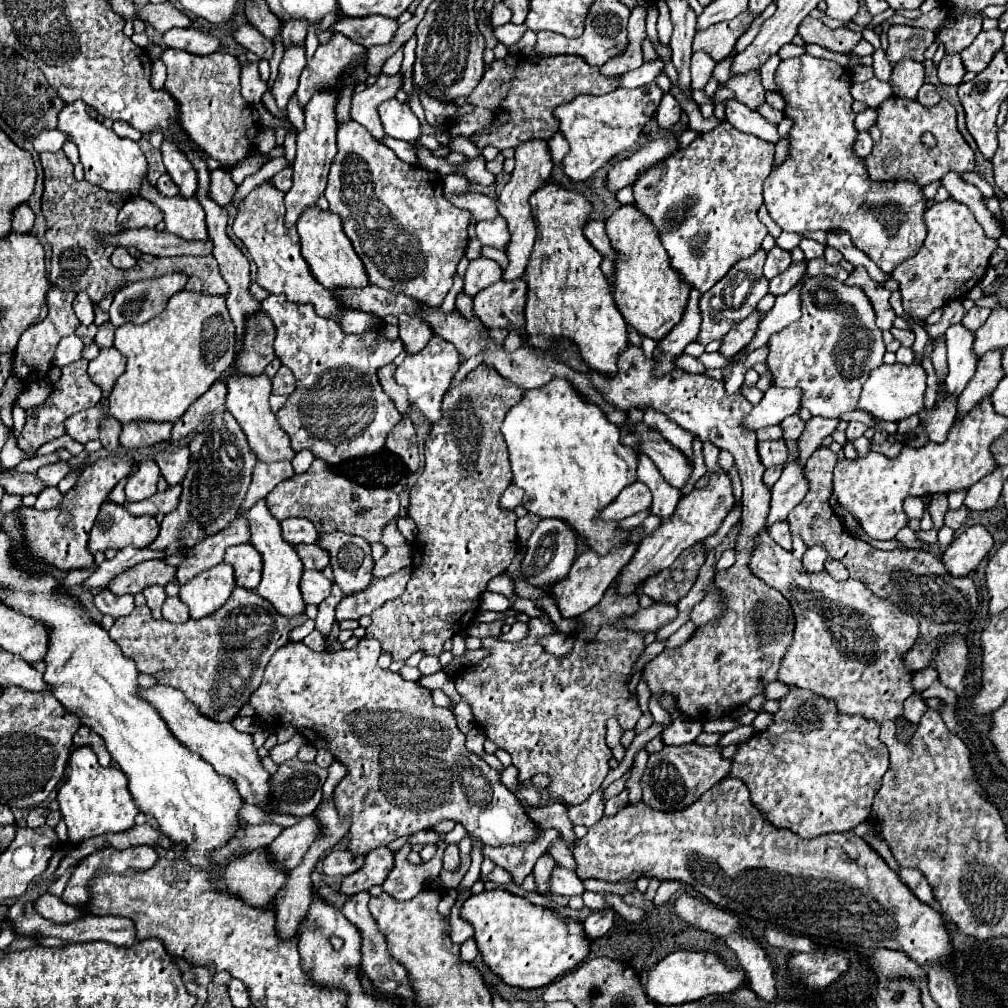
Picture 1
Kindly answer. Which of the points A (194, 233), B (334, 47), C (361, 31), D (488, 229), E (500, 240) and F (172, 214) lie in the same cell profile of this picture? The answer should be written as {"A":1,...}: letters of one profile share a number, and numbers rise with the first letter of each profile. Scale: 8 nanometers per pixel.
{"A":1,"B":2,"C":3,"D":4,"E":4,"F":1}

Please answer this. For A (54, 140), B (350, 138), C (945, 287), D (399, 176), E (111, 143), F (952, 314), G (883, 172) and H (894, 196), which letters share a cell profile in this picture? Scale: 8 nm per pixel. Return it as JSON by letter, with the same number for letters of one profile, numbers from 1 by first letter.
{"A":1,"B":2,"C":3,"D":2,"E":4,"F":5,"G":6,"H":7}

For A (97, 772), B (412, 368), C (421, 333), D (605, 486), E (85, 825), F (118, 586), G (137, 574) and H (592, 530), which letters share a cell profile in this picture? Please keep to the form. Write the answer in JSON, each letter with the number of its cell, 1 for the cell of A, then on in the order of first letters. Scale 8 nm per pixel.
{"A":1,"B":2,"C":3,"D":4,"E":1,"F":5,"G":5,"H":4}

